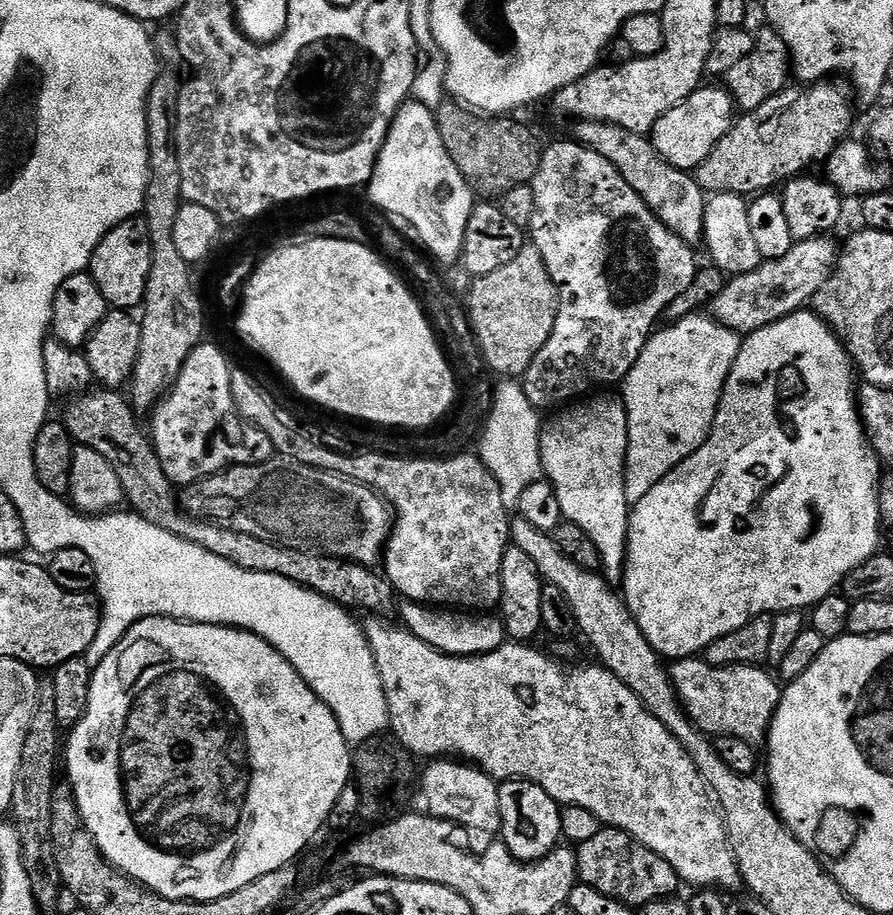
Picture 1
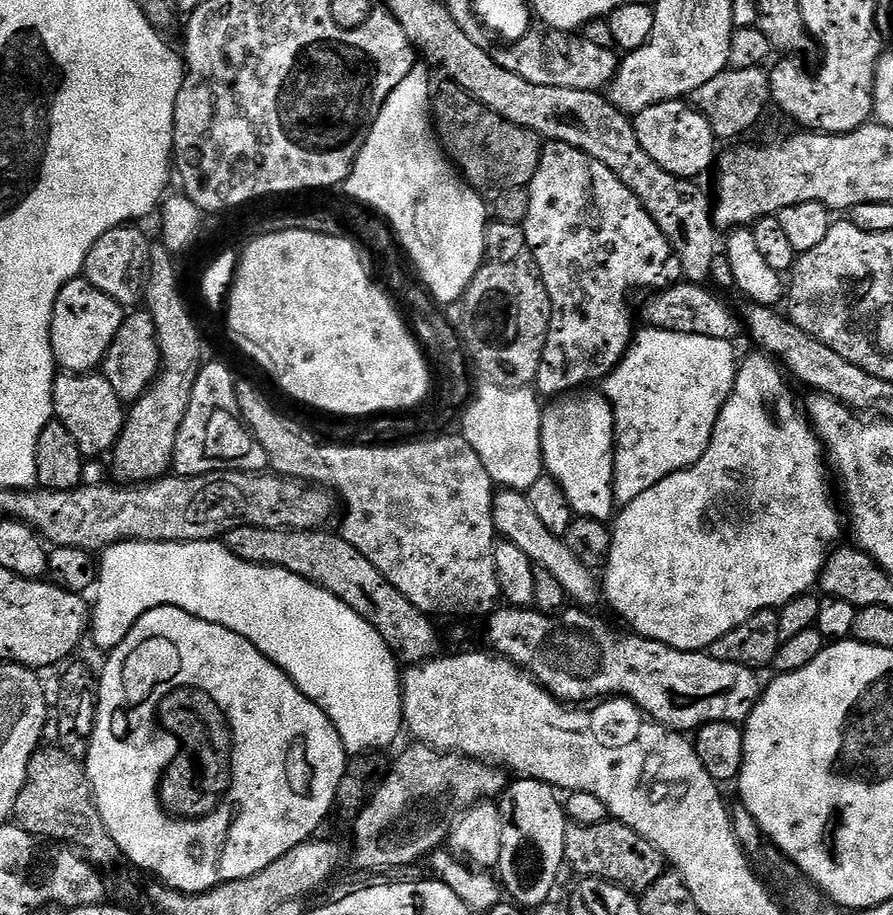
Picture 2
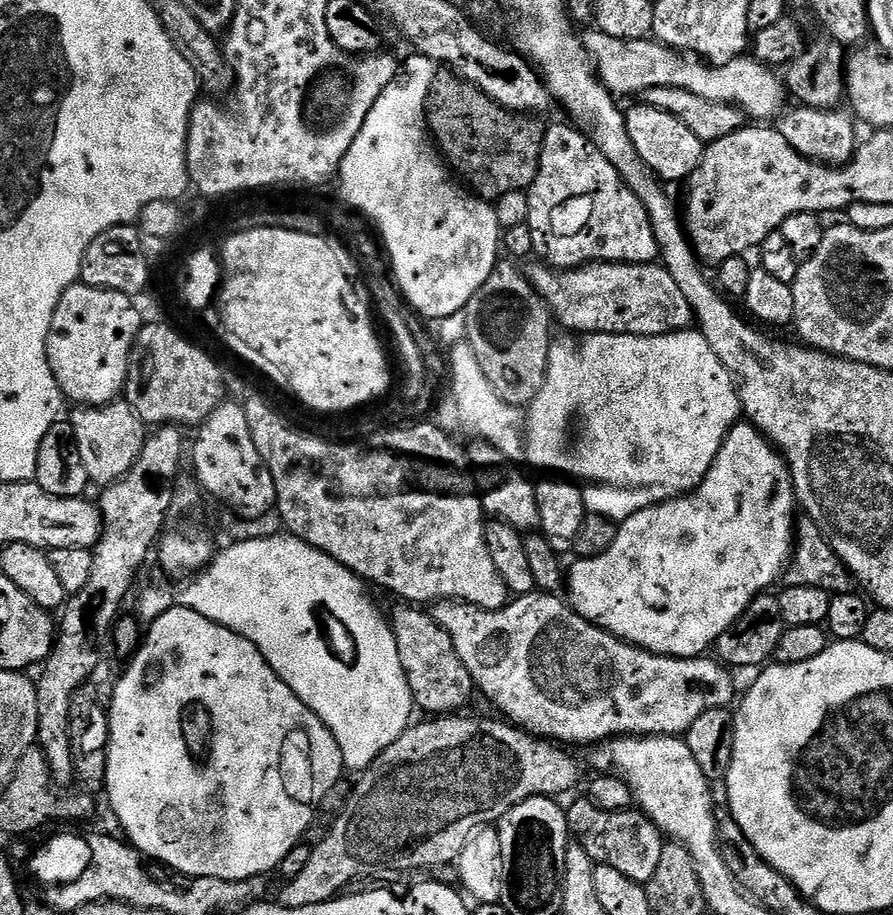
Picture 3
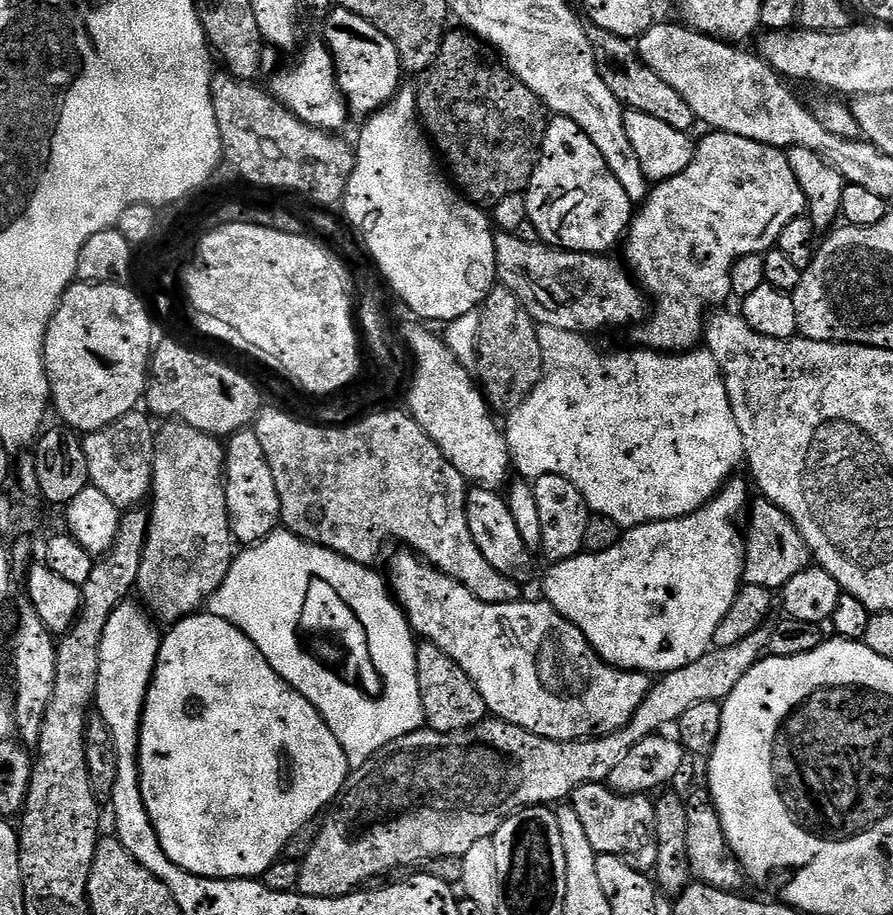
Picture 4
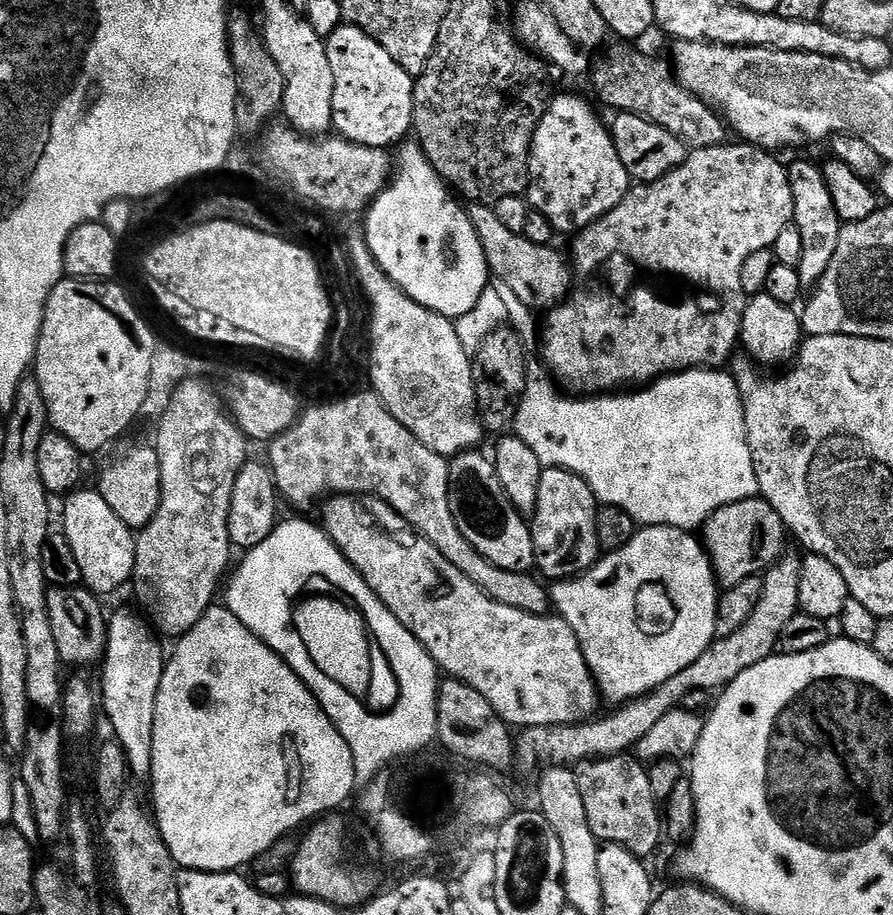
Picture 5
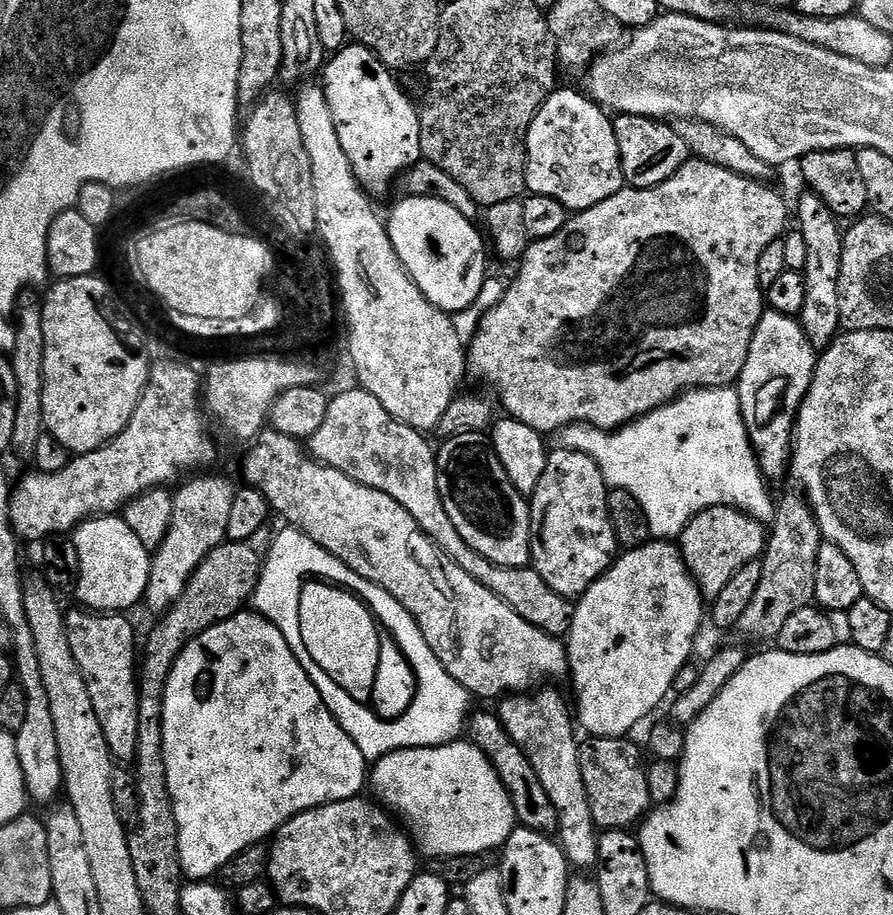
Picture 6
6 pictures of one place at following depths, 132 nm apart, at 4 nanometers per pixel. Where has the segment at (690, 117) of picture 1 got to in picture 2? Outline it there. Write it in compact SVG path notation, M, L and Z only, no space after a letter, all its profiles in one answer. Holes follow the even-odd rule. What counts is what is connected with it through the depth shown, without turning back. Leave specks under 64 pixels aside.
M667 100L654 106L646 106L632 120L632 129L638 134L638 142L642 142L642 150L662 166L670 174L680 176L684 180L700 178L711 164L718 160L718 141L710 122L697 108L684 100Z

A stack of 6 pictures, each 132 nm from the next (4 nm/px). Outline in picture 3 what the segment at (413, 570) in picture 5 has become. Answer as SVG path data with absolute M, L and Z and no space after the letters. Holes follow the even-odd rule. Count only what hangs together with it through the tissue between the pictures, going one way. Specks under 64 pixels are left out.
M537 590L529 596L517 596L505 608L493 612L473 604L442 600L431 613L438 626L450 634L454 650L458 650L458 658L470 670L479 695L481 692L490 703L497 704L517 728L537 738L561 740L558 742L564 746L596 744L599 740L608 742L626 736L680 738L706 710L727 708L732 699L737 699L733 673L715 659L659 656L645 648L635 648L579 616L571 604L556 594Z

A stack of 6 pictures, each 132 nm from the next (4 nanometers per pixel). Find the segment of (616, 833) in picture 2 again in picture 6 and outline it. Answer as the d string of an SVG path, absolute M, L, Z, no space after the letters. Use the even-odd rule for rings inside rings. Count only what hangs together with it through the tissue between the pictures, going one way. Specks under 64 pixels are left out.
M594 736L585 741L580 744L578 762L597 829L628 830L639 825L653 807L650 786L646 786L648 769L641 745L639 748L632 738L622 736Z

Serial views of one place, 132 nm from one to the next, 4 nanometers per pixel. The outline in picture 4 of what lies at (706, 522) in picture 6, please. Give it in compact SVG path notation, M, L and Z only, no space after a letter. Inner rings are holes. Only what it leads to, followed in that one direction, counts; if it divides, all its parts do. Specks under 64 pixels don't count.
M763 498L751 501L746 512L746 531L744 537L744 584L753 584L779 590L804 568L809 567L810 553L798 526L778 506Z

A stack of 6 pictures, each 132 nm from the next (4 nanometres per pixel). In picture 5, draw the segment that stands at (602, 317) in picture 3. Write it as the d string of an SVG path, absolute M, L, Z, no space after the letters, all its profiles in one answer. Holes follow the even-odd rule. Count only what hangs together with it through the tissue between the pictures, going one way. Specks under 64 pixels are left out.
M469 203L466 211L474 230L478 234L478 242L482 242L482 250L486 254L489 273L496 280L506 282L506 286L510 286L510 290L514 290L514 294L518 294L518 298L522 298L522 302L526 302L528 308L533 310L539 310L539 308L551 310L568 299L574 288L574 269L566 259L565 253L563 256L562 253L555 252L555 247L547 244L535 244L526 239L523 234L509 230L498 219L498 214L493 205Z

